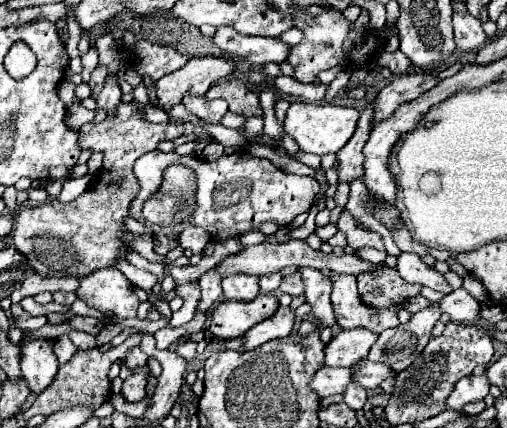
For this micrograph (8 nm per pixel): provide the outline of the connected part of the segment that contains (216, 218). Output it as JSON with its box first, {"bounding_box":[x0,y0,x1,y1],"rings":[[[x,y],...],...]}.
{"bounding_box":[130,150,320,242],"rings":[[[154,150],[154,152],[150,152],[150,154],[146,154],[146,156],[140,158],[140,172],[134,172],[136,178],[138,178],[138,182],[140,182],[140,194],[136,196],[130,205],[130,215],[142,224],[148,224],[148,222],[144,222],[144,218],[142,217],[143,204],[157,192],[163,180],[164,171],[170,164],[184,164],[190,170],[194,170],[194,174],[198,178],[198,202],[196,202],[196,210],[194,210],[192,218],[186,220],[184,224],[186,226],[204,228],[210,234],[210,238],[216,240],[216,242],[242,236],[242,234],[246,234],[246,232],[250,232],[254,228],[258,228],[266,220],[274,220],[278,224],[290,224],[298,214],[310,210],[310,204],[312,204],[314,196],[320,192],[320,184],[314,178],[288,174],[288,172],[276,168],[270,160],[256,158],[252,154],[248,154],[248,156],[246,154],[232,154],[232,156],[222,156],[216,162],[206,162],[206,160],[198,160],[194,156],[178,156],[176,152],[174,154],[164,154],[164,152]]]}

